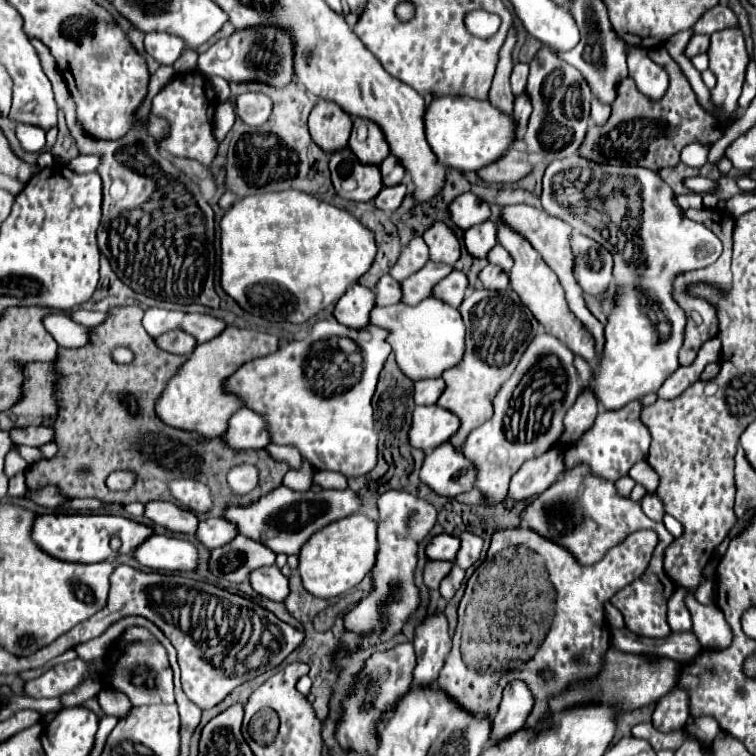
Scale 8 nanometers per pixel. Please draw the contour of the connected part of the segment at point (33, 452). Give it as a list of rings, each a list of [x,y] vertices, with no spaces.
[[[17,445],[17,451],[19,451],[19,455],[29,463],[29,465],[33,465],[35,461],[39,461],[39,459],[43,459],[43,455],[41,455],[41,451],[39,449],[35,449],[35,447],[25,447],[25,445]]]

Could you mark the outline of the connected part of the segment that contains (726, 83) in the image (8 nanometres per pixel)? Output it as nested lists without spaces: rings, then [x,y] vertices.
[[[737,25],[737,27],[729,27],[729,29],[713,33],[707,53],[709,53],[709,69],[717,77],[717,85],[711,91],[711,99],[723,111],[723,115],[727,115],[727,117],[737,115],[737,99],[741,95],[745,71],[747,71],[747,65],[749,65],[749,53],[747,53],[747,47],[745,47],[745,37],[743,37],[741,27]]]

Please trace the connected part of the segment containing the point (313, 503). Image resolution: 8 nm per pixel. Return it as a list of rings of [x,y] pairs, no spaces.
[[[279,485],[273,491],[259,497],[257,501],[253,501],[251,505],[245,505],[245,507],[227,505],[223,519],[233,523],[239,535],[269,547],[273,553],[297,555],[299,549],[309,541],[309,537],[315,531],[357,511],[361,511],[361,501],[351,489],[345,489],[345,491],[323,489],[319,493],[313,493],[313,491],[299,493],[285,485]]]

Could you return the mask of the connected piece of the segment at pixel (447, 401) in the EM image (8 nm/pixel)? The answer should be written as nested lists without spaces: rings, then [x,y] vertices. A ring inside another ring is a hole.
[[[475,289],[471,295],[467,295],[459,307],[461,311],[461,317],[465,321],[465,327],[467,327],[467,335],[465,335],[465,355],[461,359],[459,365],[451,367],[451,369],[445,369],[443,371],[443,381],[447,383],[447,389],[443,391],[443,395],[439,397],[437,405],[455,413],[461,421],[457,433],[449,439],[449,443],[455,447],[455,449],[461,449],[463,441],[467,439],[467,435],[477,429],[479,425],[483,425],[487,419],[491,419],[491,413],[493,413],[493,397],[499,389],[499,385],[503,385],[503,381],[507,381],[507,377],[511,377],[515,365],[519,363],[519,357],[523,355],[523,351],[527,349],[527,345],[531,343],[531,337],[535,337],[537,333],[537,321],[533,317],[533,313],[519,305],[519,299],[517,295],[507,289],[507,291],[487,291],[487,289]]]

